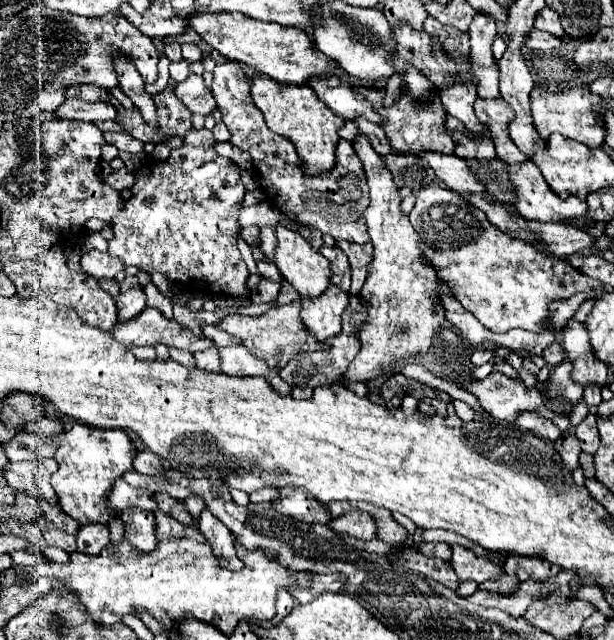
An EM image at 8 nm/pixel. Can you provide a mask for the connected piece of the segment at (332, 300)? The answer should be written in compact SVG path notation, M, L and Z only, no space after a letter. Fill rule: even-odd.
M330 285L320 297L316 299L302 299L300 319L304 329L312 333L318 341L326 341L328 337L342 333L340 315L348 305L348 293Z

